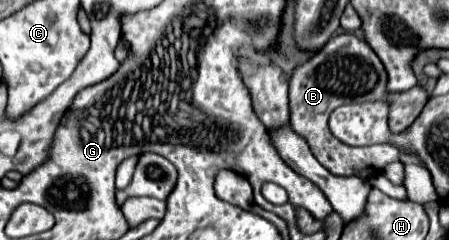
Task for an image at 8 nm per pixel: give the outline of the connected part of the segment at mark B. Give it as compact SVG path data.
M340 34L332 38L308 62L294 68L288 80L288 88L290 88L290 126L292 130L296 130L296 134L304 136L316 160L332 174L358 176L364 180L382 174L386 164L396 162L398 148L392 146L390 142L362 146L362 148L354 148L354 146L340 142L338 138L332 136L328 128L328 116L332 114L332 110L342 104L350 104L350 102L384 100L390 104L390 112L388 112L390 130L392 134L400 134L416 120L416 116L422 112L424 102L428 98L426 90L420 86L406 90L406 92L388 94L386 92L386 72L384 72L380 58L372 52L372 48L364 40L358 40L354 34Z

